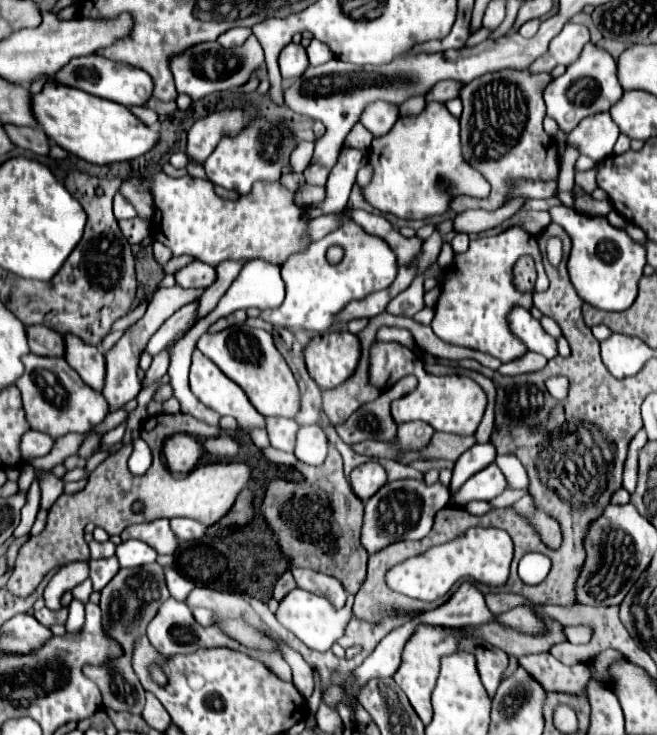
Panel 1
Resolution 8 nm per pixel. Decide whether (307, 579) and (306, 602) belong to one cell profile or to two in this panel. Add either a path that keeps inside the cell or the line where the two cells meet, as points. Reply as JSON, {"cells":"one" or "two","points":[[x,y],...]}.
{"cells":"two","points":[[297,588],[325,597],[327,600],[330,600],[330,603],[334,605],[335,608],[342,608],[345,604],[347,604],[347,602]]}

